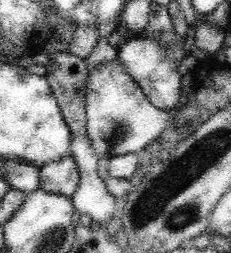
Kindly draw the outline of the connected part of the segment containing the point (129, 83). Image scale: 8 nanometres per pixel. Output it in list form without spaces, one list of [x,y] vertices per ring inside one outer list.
[[[119,58],[94,66],[86,80],[87,137],[100,164],[107,164],[115,156],[140,155],[148,146],[160,140],[162,130],[172,118],[173,111],[156,108]]]

